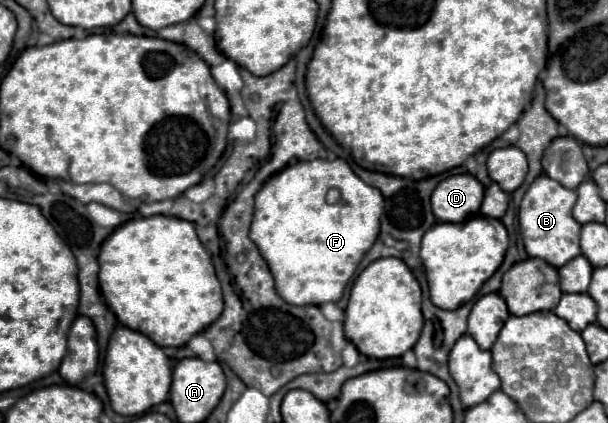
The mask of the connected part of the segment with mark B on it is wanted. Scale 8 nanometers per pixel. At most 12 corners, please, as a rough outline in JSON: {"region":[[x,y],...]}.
{"region":[[548,175],[518,213],[530,257],[562,267],[580,255],[576,191]]}

